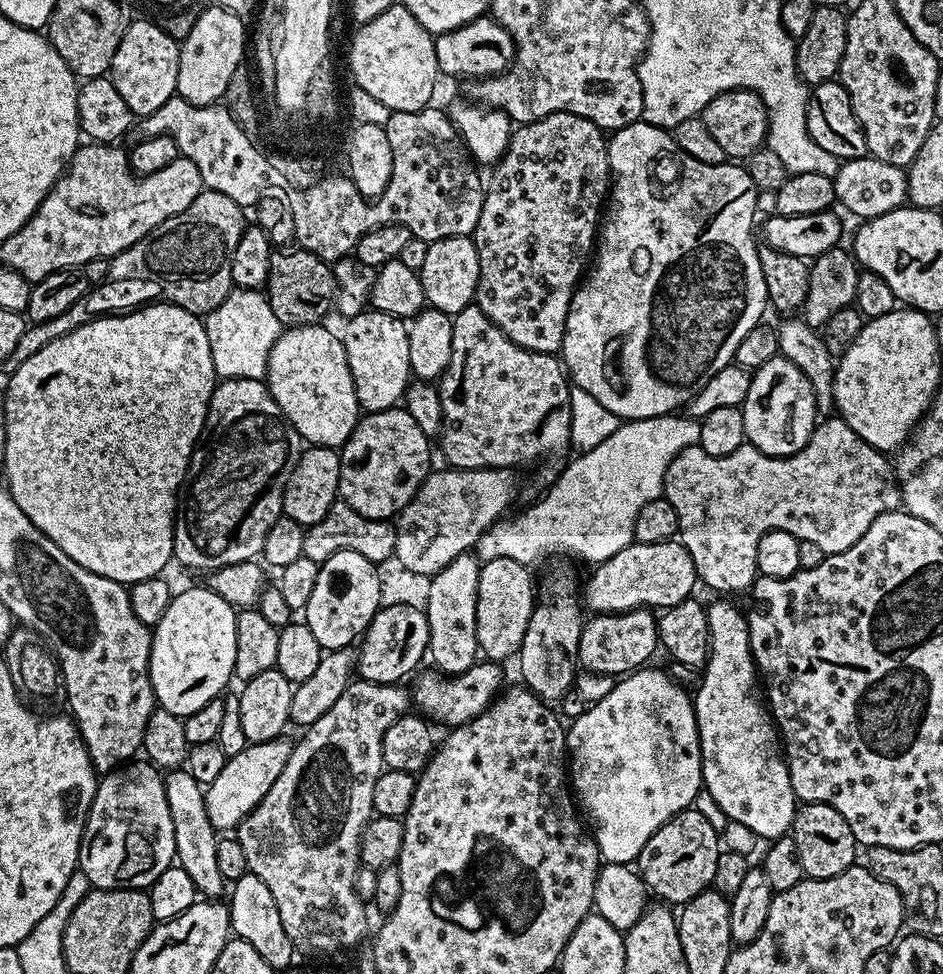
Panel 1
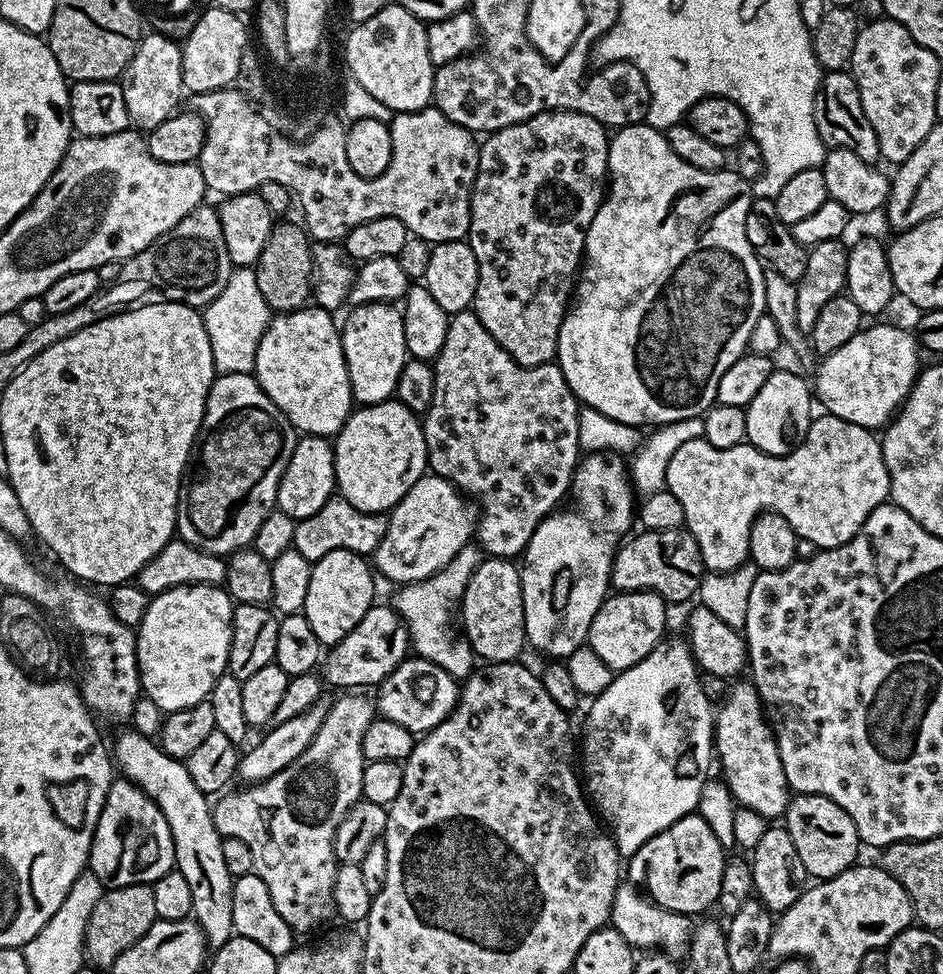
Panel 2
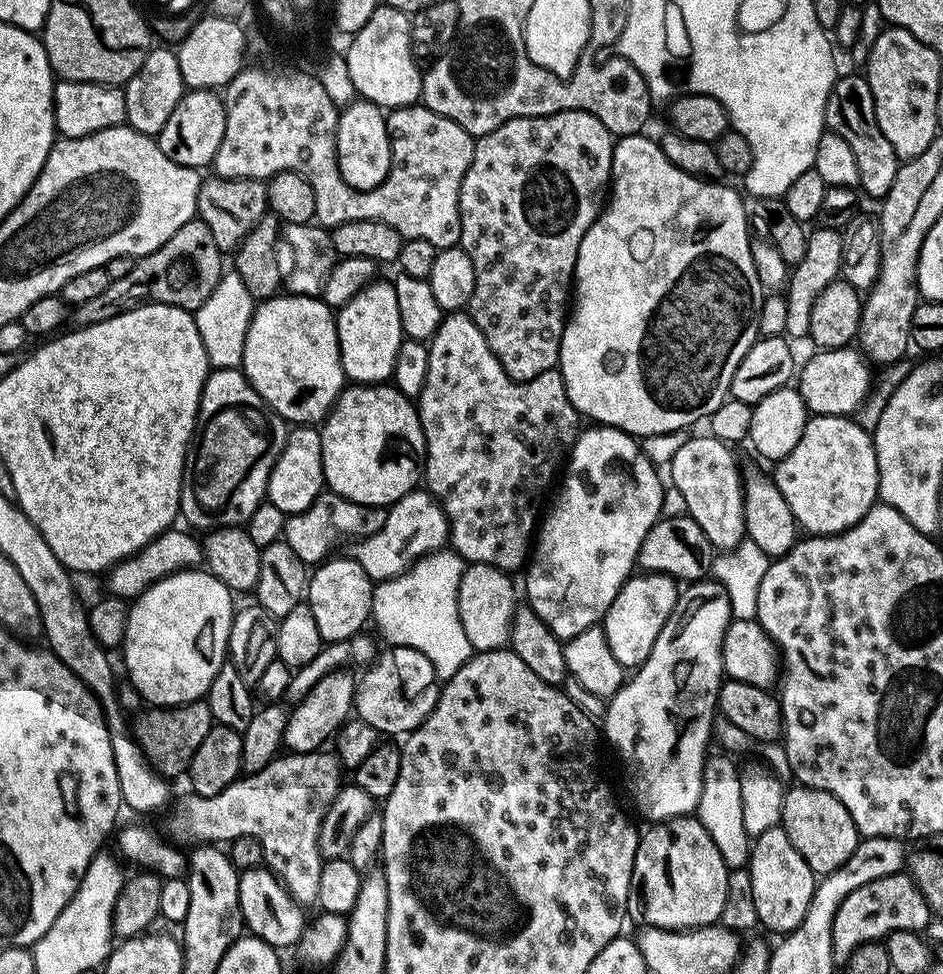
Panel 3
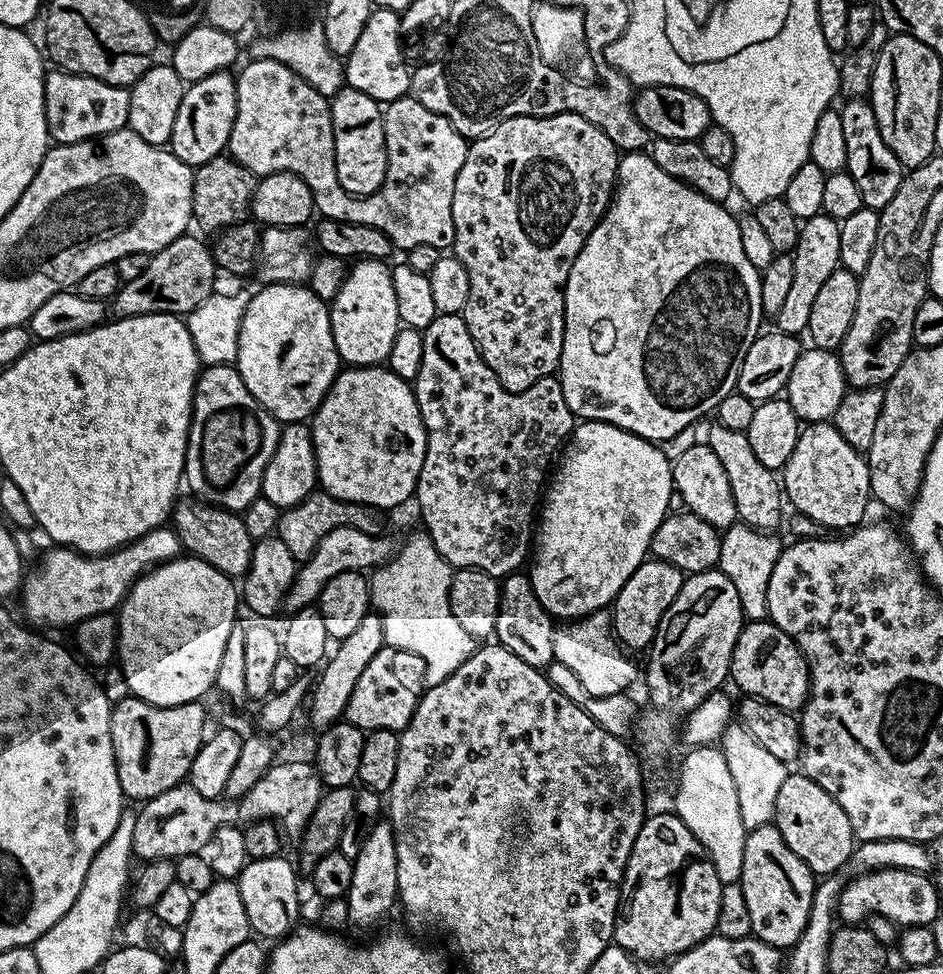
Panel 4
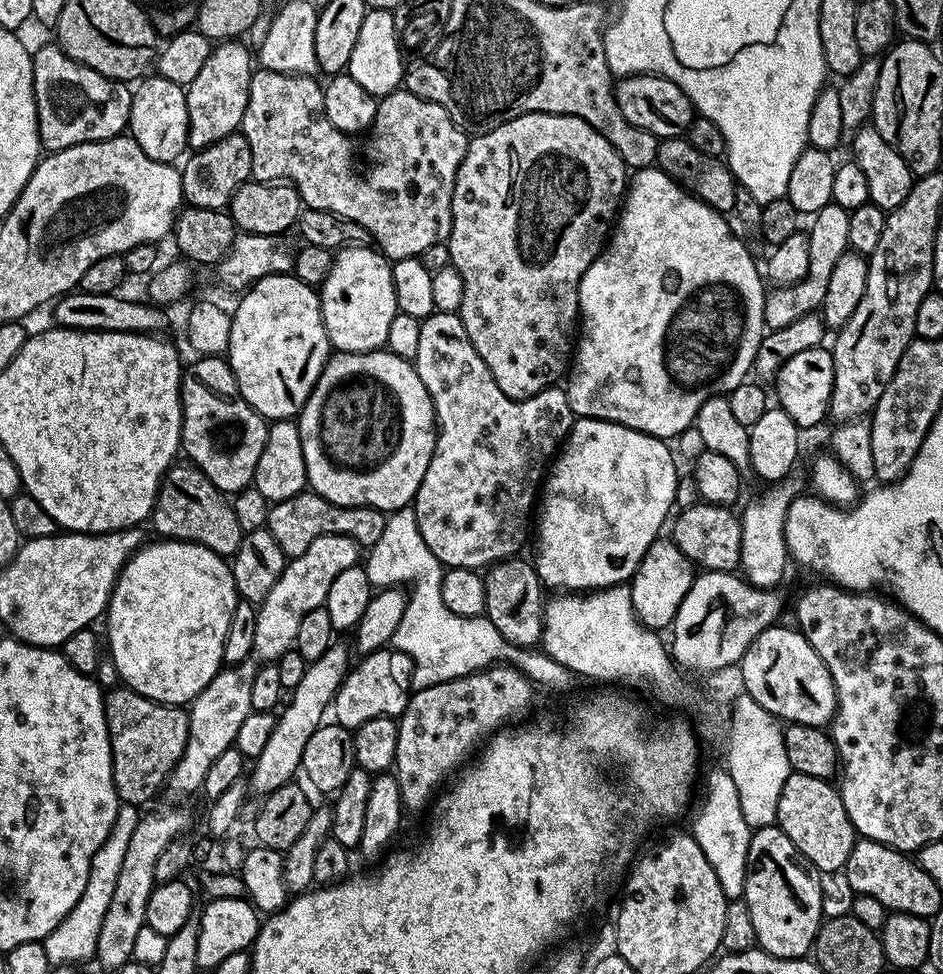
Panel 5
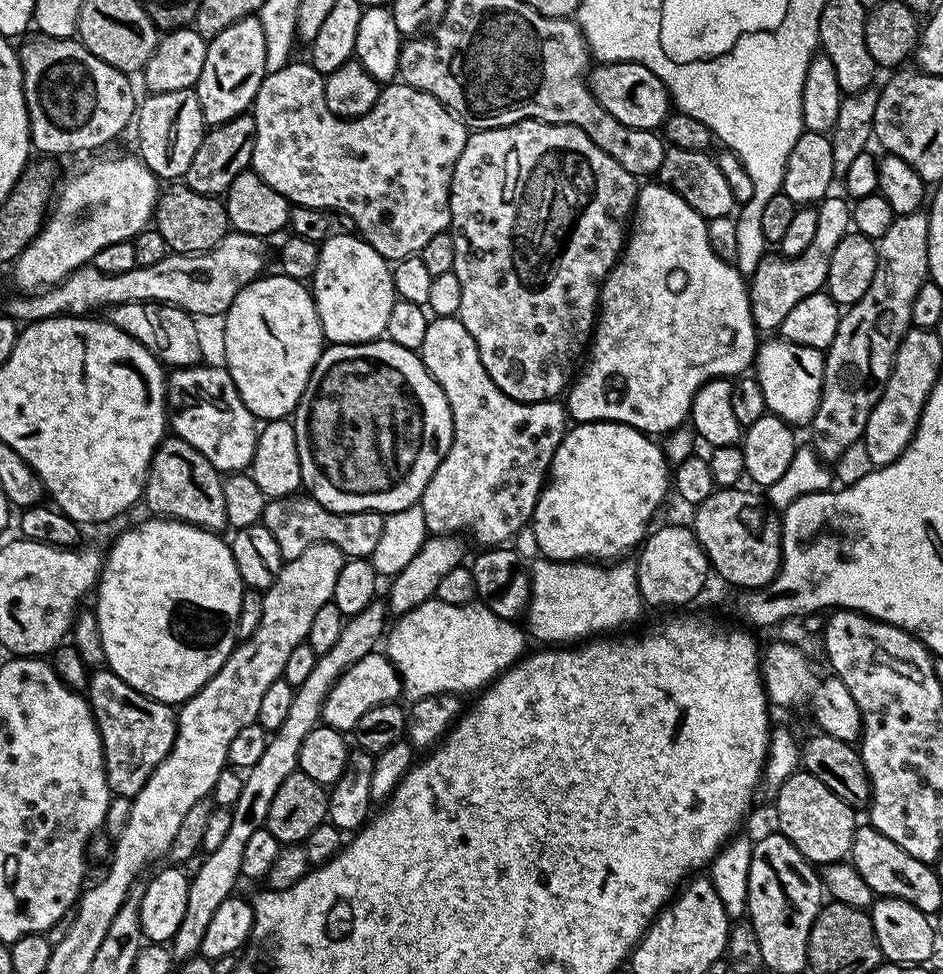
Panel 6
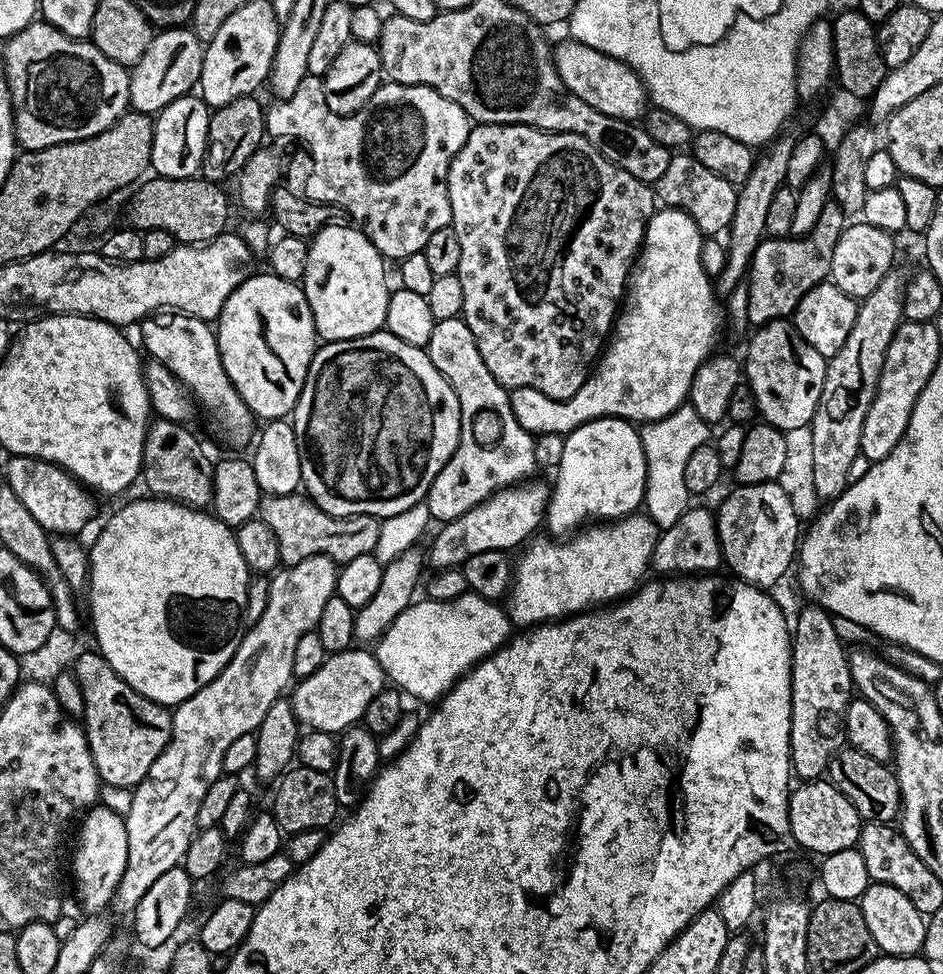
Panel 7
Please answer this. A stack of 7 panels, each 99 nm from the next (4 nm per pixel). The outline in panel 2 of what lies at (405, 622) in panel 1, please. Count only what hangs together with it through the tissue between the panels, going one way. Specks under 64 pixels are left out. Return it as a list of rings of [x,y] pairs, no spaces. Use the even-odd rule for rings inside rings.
[[[373,606],[342,638],[342,642],[331,645],[322,660],[322,680],[330,689],[340,690],[368,690],[383,682],[395,668],[409,655],[410,641],[408,627],[404,625],[402,617],[396,613],[392,606]],[[372,684],[372,685],[371,685]]]

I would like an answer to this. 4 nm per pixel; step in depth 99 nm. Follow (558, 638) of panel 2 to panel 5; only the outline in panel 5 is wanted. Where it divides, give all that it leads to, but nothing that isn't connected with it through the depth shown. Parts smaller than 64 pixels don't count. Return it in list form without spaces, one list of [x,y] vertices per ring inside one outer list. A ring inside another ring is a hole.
[[[580,418],[573,423],[571,430],[559,449],[554,463],[547,469],[546,479],[542,484],[542,495],[538,500],[538,520],[540,516],[540,529],[535,529],[536,557],[534,563],[536,573],[540,576],[541,585],[564,584],[563,591],[568,594],[583,594],[593,591],[597,586],[616,586],[621,583],[620,576],[631,578],[636,572],[638,561],[644,556],[645,547],[652,543],[653,539],[661,535],[660,520],[667,521],[669,508],[676,502],[676,482],[678,471],[672,464],[668,464],[668,448],[663,439],[653,438],[645,432],[636,432],[633,428],[627,428],[621,424],[612,424],[609,420],[589,420]]]

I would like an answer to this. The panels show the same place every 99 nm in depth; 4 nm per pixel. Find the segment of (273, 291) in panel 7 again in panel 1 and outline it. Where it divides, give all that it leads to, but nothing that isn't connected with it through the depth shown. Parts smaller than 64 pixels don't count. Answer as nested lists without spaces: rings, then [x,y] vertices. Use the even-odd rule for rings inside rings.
[[[323,323],[285,327],[270,350],[266,383],[268,393],[274,402],[278,402],[282,414],[294,426],[301,441],[312,446],[339,450],[356,429],[356,421],[360,419],[362,409],[354,390],[354,378],[350,374],[344,341],[337,333],[335,336],[324,327]]]

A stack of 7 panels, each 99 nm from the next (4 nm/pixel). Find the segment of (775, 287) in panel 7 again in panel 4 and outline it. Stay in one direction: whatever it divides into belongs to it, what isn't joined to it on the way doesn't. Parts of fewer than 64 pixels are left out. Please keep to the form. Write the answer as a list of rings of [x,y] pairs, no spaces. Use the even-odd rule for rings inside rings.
[[[826,215],[812,216],[800,226],[800,241],[796,243],[793,264],[795,266],[794,282],[786,294],[786,302],[782,302],[782,310],[774,317],[774,328],[777,332],[785,332],[794,337],[807,333],[810,322],[810,309],[814,306],[814,298],[818,298],[818,290],[822,290],[822,282],[834,274],[840,262],[838,250],[838,234],[840,226],[832,217]]]

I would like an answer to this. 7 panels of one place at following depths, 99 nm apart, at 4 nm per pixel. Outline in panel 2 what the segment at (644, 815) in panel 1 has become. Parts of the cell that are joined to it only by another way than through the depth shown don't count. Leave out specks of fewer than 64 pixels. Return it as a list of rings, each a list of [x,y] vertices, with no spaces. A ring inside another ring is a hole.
[[[665,639],[642,662],[630,666],[624,672],[613,675],[610,686],[602,690],[591,701],[592,709],[588,712],[588,721],[584,724],[584,748],[582,744],[582,756],[584,752],[584,772],[582,771],[582,784],[594,805],[595,811],[606,821],[610,829],[612,841],[616,843],[621,857],[631,858],[647,840],[654,838],[662,830],[666,830],[674,822],[678,822],[683,816],[691,816],[697,811],[703,786],[710,779],[712,764],[714,768],[714,704],[706,698],[702,692],[701,673],[698,671],[696,658],[692,654],[691,647],[683,639]]]

